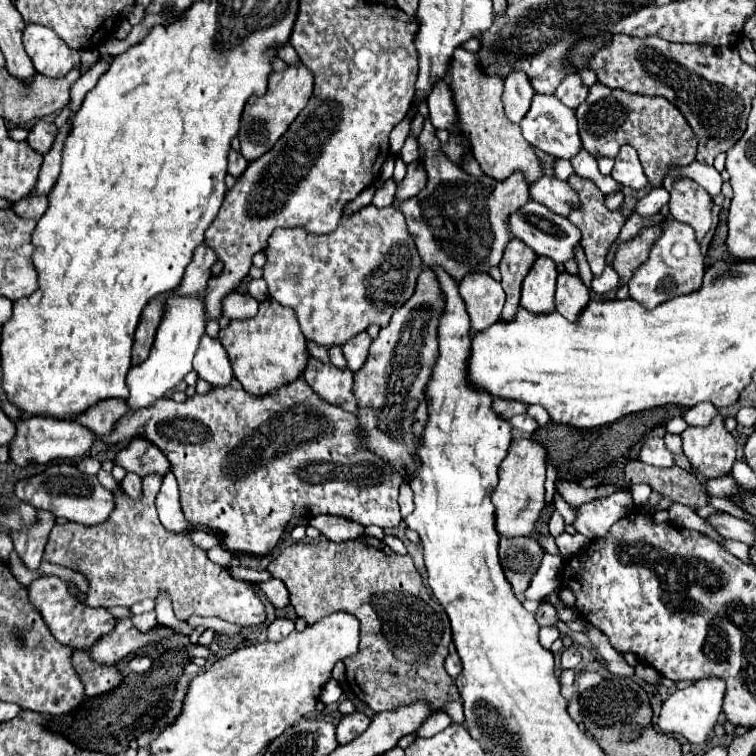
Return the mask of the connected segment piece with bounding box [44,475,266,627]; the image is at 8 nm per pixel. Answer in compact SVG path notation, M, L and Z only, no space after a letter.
M146 475L142 477L142 497L140 499L130 499L130 495L126 495L126 491L122 487L118 487L114 491L114 511L110 513L110 519L106 519L106 523L94 525L94 527L82 527L78 523L66 523L66 525L56 525L50 531L48 543L46 543L46 551L44 551L44 559L50 563L58 563L64 567L70 567L74 571L80 571L88 577L90 581L90 589L86 595L86 605L90 607L132 607L134 603L142 601L142 599L156 599L160 593L168 593L172 607L174 607L174 615L180 621L186 621L194 615L198 617L220 617L224 621L234 621L240 627L256 627L262 625L266 621L266 607L262 603L262 599L256 593L256 585L250 581L240 581L236 577L232 577L232 573L222 567L216 565L208 559L206 551L202 551L200 547L196 547L192 543L192 525L186 527L186 531L174 533L168 531L156 513L156 505L154 499L160 491L162 485L162 475Z

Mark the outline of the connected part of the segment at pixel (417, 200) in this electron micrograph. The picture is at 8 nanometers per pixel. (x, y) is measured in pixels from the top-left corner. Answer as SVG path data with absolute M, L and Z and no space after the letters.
M426 115L424 129L418 135L418 143L420 143L420 159L424 159L424 165L428 171L428 183L426 183L424 191L420 191L416 197L406 199L402 203L396 199L392 205L404 213L408 231L416 239L416 247L418 247L418 253L420 253L424 265L426 267L442 267L454 281L460 281L464 275L474 273L474 271L488 273L490 267L500 263L502 253L510 241L510 233L506 229L506 217L510 213L514 213L516 209L520 209L526 201L530 201L528 183L526 183L524 175L520 171L514 171L508 179L498 181L484 173L480 177L466 173L460 165L452 163L446 157L446 153L442 151L442 143L436 137L436 127L430 123L428 115Z

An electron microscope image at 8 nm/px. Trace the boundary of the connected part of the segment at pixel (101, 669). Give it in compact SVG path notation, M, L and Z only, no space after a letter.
M76 649L72 653L72 667L78 673L80 681L84 683L86 697L102 695L102 693L114 689L116 685L120 685L120 681L122 681L122 675L116 667L94 663L90 659L88 651L84 651L84 649Z

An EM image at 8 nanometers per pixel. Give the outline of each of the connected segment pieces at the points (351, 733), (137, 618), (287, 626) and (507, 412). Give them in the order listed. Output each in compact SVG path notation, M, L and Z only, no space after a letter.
M352 713L340 719L338 727L336 727L336 739L340 745L346 745L350 741L354 741L356 735L360 735L360 719L370 719L364 713Z
M154 611L152 613L142 613L142 615L134 615L132 623L140 633L148 633L150 629L156 627L156 615L154 615Z
M276 619L268 625L268 639L270 641L282 641L294 631L294 621L292 619Z
M494 399L492 401L492 409L494 413L498 413L500 417L504 419L510 419L518 413L524 413L526 411L526 405L524 403L518 403L518 401L504 401L504 399Z

